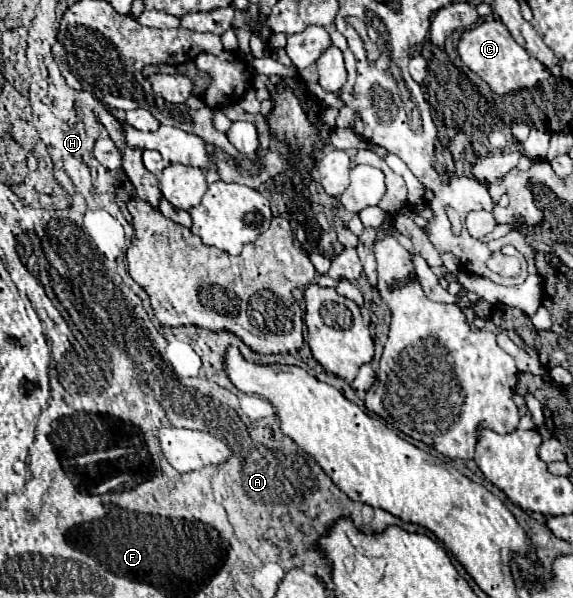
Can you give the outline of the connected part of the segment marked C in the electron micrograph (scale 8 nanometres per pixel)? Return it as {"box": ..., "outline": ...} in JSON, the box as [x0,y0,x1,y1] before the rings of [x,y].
{"box":[459,21,551,95],"outline":[[[485,21],[475,25],[469,31],[463,31],[461,41],[459,41],[459,57],[463,59],[463,63],[477,73],[483,81],[489,83],[491,91],[505,95],[509,91],[515,89],[523,89],[523,87],[533,87],[535,83],[547,79],[551,75],[551,71],[543,65],[537,63],[537,59],[533,59],[507,31],[507,27],[501,21]]]}

